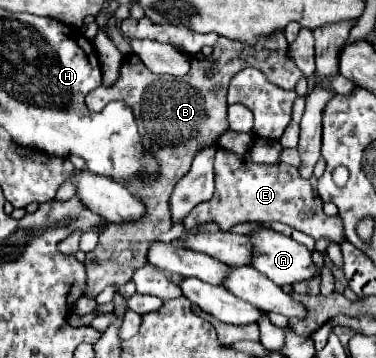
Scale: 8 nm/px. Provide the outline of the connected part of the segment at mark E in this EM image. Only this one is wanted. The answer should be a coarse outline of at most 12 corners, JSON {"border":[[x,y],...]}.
{"border":[[218,149],[216,191],[184,219],[222,231],[280,221],[342,243],[298,169]]}

